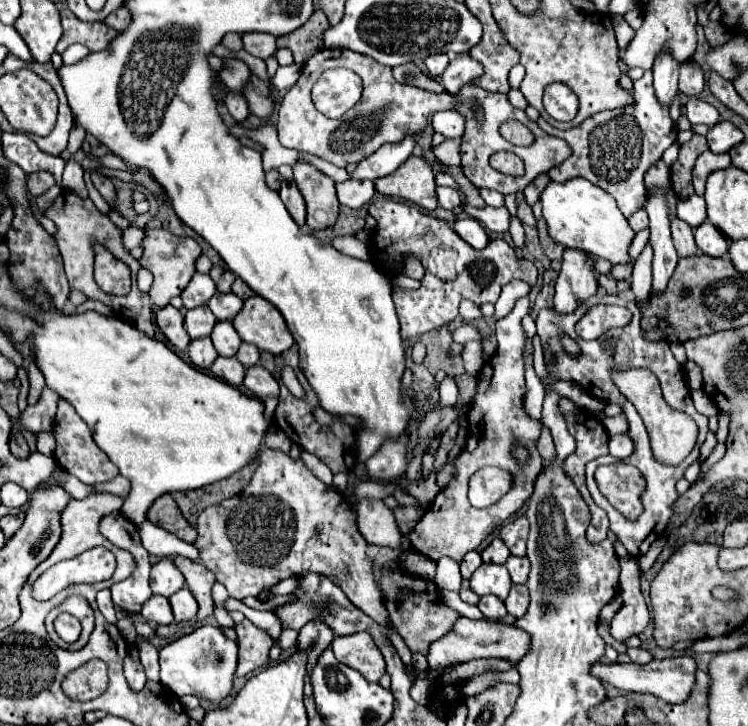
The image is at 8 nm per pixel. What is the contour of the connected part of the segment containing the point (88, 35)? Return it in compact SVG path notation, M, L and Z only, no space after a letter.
M68 9L60 11L62 17L62 27L64 27L64 35L56 45L56 53L64 53L68 45L72 43L82 43L86 45L90 51L100 51L104 47L104 43L112 41L114 37L118 37L118 31L108 27L106 23L84 23L78 21L76 15L72 15Z

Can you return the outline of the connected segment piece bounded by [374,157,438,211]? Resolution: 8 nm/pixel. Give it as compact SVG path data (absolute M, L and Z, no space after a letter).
M410 157L400 169L396 169L396 173L380 177L374 185L378 193L406 199L426 211L434 211L438 207L434 171L430 163L420 157Z

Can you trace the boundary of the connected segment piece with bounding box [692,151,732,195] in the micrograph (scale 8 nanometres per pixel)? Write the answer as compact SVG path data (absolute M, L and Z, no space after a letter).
M706 151L698 157L696 161L696 167L692 171L694 175L694 189L698 195L704 193L704 183L706 183L706 177L708 173L712 171L718 171L718 169L728 169L732 163L730 163L730 155L728 153L722 153L722 155L716 155L712 151Z

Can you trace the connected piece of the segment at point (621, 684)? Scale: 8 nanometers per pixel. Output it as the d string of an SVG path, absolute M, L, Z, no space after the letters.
M684 655L684 657L662 659L662 661L654 659L646 665L638 665L638 663L604 665L604 663L596 663L592 667L592 673L616 689L634 691L634 693L652 693L652 695L664 699L666 703L680 703L680 701L688 699L688 693L692 693L692 685L696 683L696 659Z

